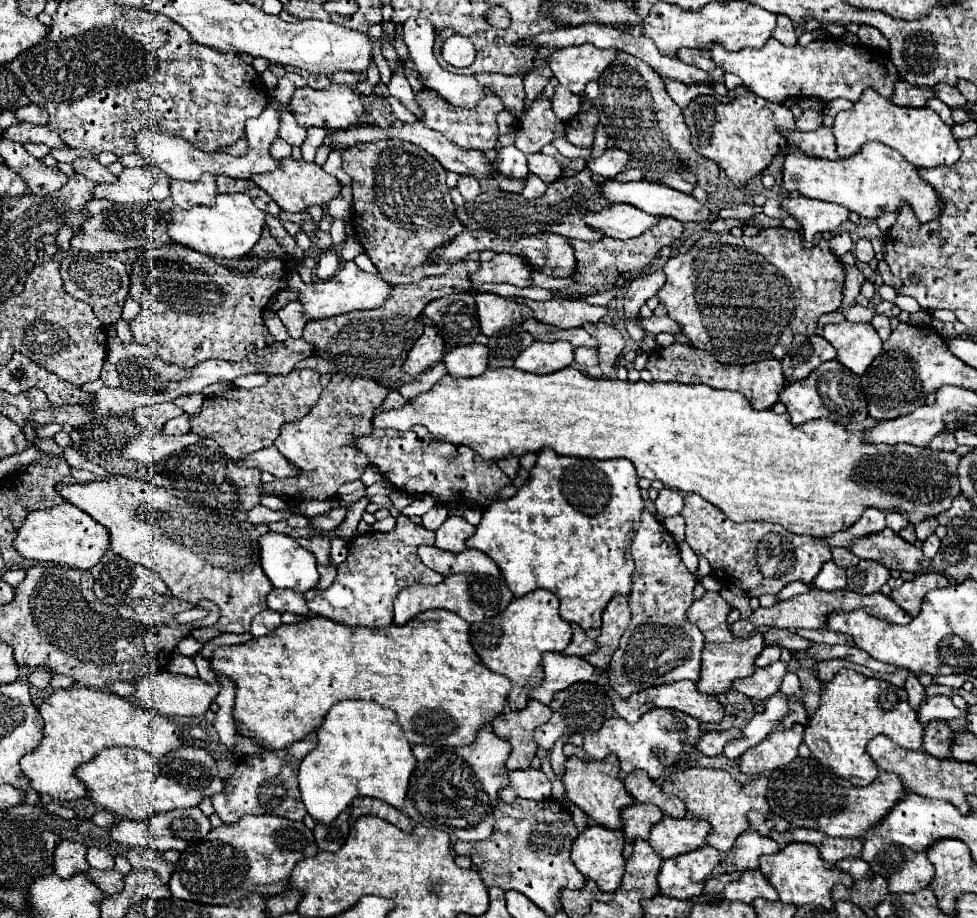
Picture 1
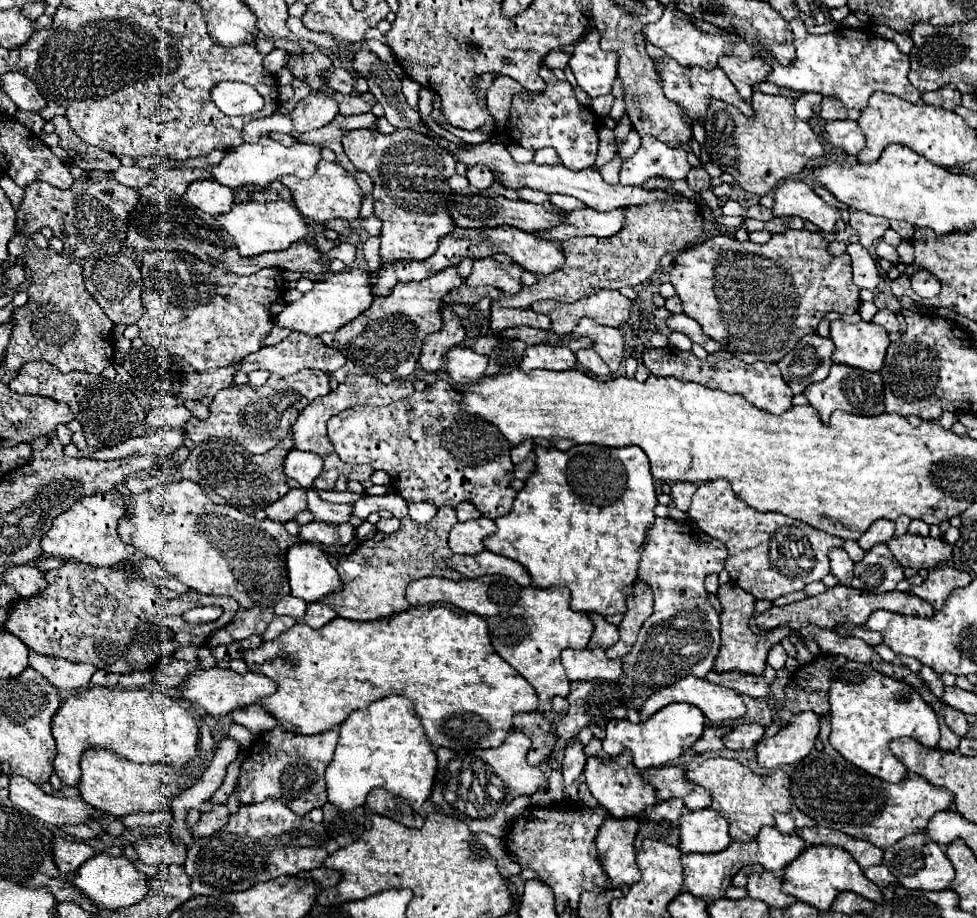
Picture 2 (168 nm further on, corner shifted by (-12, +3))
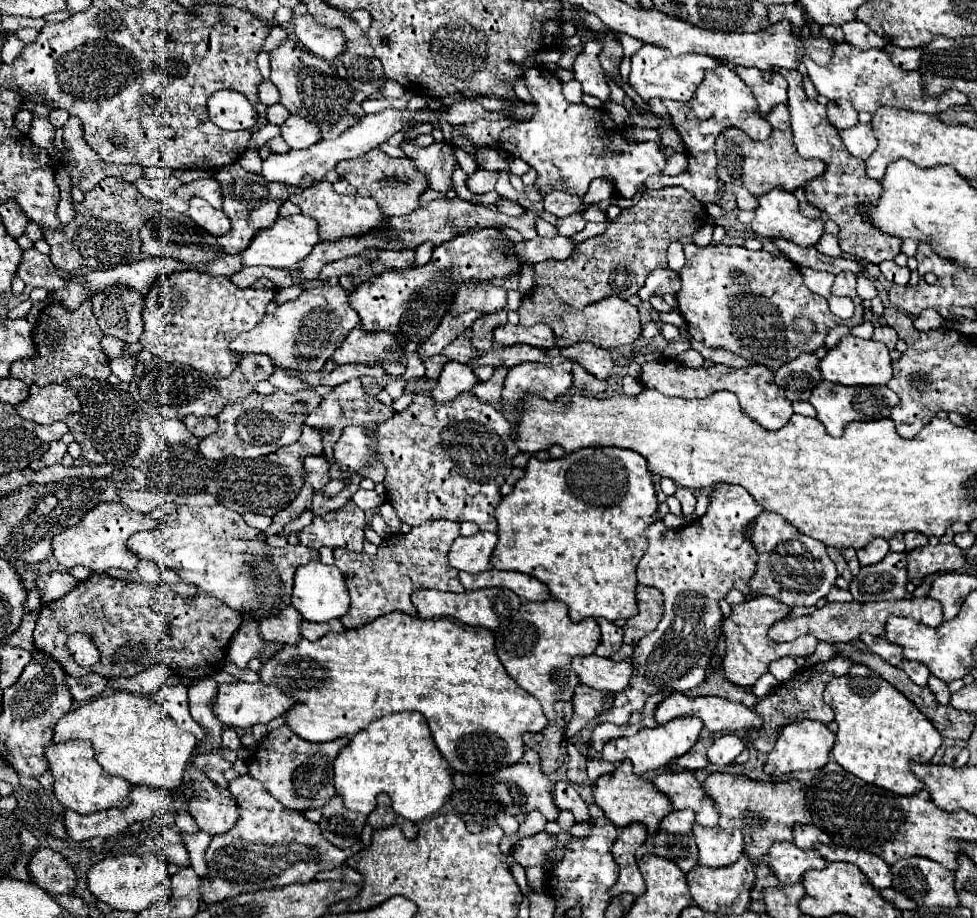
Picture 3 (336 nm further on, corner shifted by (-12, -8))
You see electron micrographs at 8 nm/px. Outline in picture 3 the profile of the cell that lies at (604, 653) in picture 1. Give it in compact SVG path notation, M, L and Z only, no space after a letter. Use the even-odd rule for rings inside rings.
M637 585L637 607L639 613L635 617L631 617L625 627L623 627L623 645L621 649L611 657L615 661L625 661L633 655L633 649L637 645L637 641L645 635L649 635L663 613L663 597L661 591L655 587L647 587L647 585Z

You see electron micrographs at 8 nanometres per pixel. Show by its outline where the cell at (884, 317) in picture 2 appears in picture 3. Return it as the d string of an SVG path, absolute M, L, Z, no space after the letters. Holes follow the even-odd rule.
M879 325L877 329L875 329L875 333L873 333L873 339L875 341L883 341L889 349L895 349L895 343L897 343L897 333L895 333L895 329L893 327L889 327L889 325Z

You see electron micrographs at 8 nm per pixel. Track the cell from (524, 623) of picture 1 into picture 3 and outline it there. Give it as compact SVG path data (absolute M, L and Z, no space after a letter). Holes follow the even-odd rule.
M557 599L523 601L517 617L493 631L497 657L501 659L513 681L541 701L543 713L549 721L555 719L553 703L571 701L573 689L579 685L575 671L571 671L571 657L591 655L599 645L601 633L595 619L573 623L567 615L567 605Z

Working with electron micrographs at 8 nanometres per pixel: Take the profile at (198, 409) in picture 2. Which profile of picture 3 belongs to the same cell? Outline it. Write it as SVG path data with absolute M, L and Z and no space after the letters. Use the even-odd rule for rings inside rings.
M187 415L185 419L187 429L195 435L195 437L207 437L211 433L217 431L217 423L213 417L197 417L197 415Z

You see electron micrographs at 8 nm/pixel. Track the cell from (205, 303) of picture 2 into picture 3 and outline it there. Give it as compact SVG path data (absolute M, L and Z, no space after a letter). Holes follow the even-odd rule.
M175 271L175 273L163 275L157 281L153 281L153 285L145 295L145 307L143 307L145 331L139 343L143 345L143 349L151 351L153 355L157 355L167 363L181 363L209 375L229 377L243 359L241 355L235 355L235 351L229 349L229 343L239 333L251 331L265 317L265 307L273 299L275 291L277 287L267 277L261 277L251 287L243 289L235 285L229 277L199 275L197 271Z

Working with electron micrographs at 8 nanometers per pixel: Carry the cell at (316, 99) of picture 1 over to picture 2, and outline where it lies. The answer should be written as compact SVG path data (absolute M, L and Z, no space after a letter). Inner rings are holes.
M309 94L303 98L295 110L291 112L291 120L297 132L309 132L309 130L319 130L327 126L335 116L337 116L339 104L325 94Z

